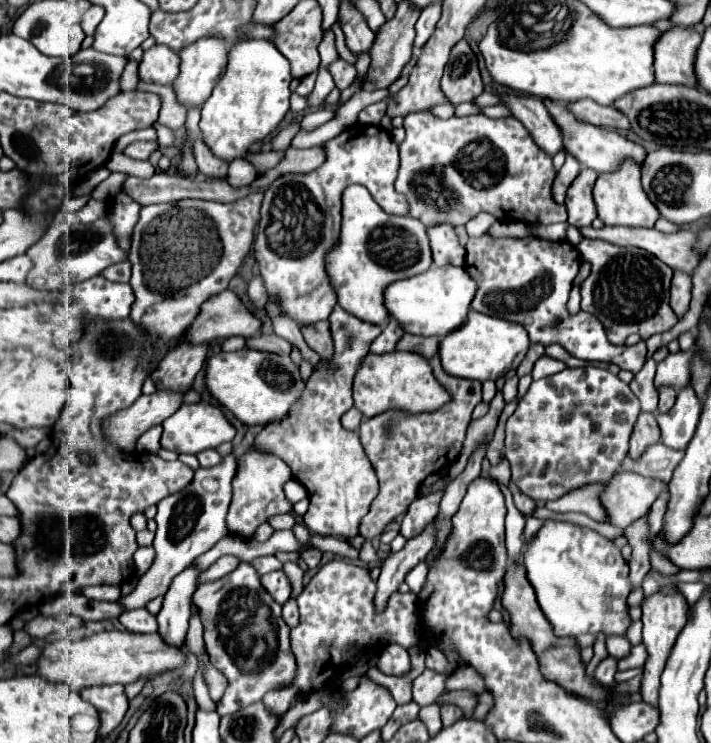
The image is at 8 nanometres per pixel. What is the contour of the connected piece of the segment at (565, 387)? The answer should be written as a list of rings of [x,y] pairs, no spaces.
[[[586,365],[532,381],[528,393],[522,397],[514,415],[506,423],[504,455],[512,467],[512,481],[520,491],[536,501],[558,499],[564,493],[588,483],[606,483],[628,455],[628,439],[638,415],[640,403],[636,395],[608,369]]]

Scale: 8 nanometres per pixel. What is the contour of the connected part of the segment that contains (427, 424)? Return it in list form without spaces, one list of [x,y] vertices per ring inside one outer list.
[[[438,355],[430,359],[430,365],[438,383],[442,383],[446,391],[452,395],[446,407],[420,415],[408,415],[408,411],[400,409],[384,411],[372,419],[364,419],[360,425],[362,447],[380,481],[380,493],[372,501],[368,515],[364,515],[364,521],[360,521],[360,535],[366,541],[374,539],[376,535],[382,535],[388,523],[406,513],[408,505],[418,495],[418,487],[428,475],[438,473],[442,467],[452,465],[458,459],[462,451],[462,441],[466,437],[466,429],[472,421],[472,411],[482,401],[482,385],[478,381],[448,375],[440,367]]]

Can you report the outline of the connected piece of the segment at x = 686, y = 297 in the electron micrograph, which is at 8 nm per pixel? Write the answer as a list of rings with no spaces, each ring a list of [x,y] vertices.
[[[680,271],[674,273],[670,295],[672,295],[670,307],[676,313],[676,317],[680,319],[688,311],[688,305],[690,305],[690,299],[692,299],[692,279],[690,279],[688,273],[680,273]]]

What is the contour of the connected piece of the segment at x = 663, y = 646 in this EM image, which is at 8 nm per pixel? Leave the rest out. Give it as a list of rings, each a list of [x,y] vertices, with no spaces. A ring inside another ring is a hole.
[[[676,591],[674,595],[662,595],[656,593],[648,599],[644,599],[642,603],[642,623],[644,623],[644,631],[642,631],[642,643],[648,651],[648,659],[644,665],[644,673],[642,673],[642,685],[640,685],[640,695],[642,701],[656,707],[658,705],[658,689],[660,689],[660,675],[664,671],[666,659],[672,653],[672,647],[680,635],[680,631],[686,625],[686,601],[684,597]]]

